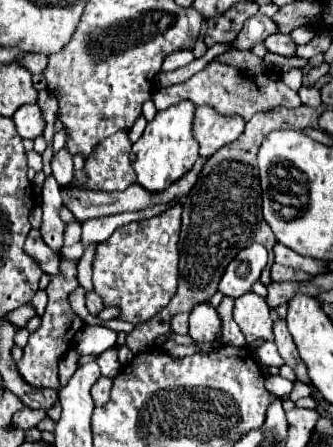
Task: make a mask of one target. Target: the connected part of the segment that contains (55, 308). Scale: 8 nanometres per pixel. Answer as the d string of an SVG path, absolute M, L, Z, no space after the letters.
M60 259L60 271L50 277L50 283L48 283L48 287L46 287L48 305L46 305L44 315L40 317L42 323L40 323L40 327L38 327L34 333L30 333L28 343L26 343L26 347L22 349L24 355L22 355L22 359L16 363L20 377L22 377L28 385L32 385L32 387L48 387L48 389L54 389L54 391L60 389L60 381L58 381L58 361L60 361L60 357L72 347L72 341L74 341L76 333L82 329L80 317L72 311L70 301L68 301L70 293L78 287L76 263L78 263L78 259L76 259L76 261Z

